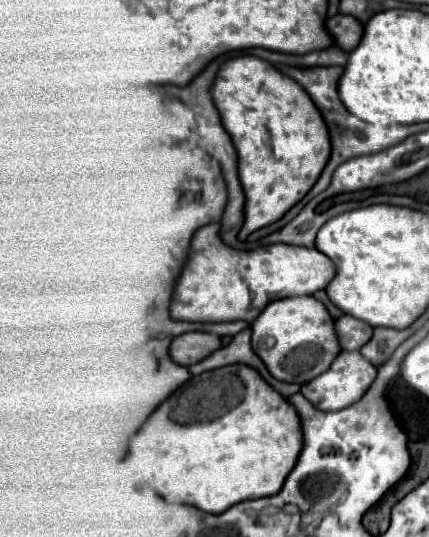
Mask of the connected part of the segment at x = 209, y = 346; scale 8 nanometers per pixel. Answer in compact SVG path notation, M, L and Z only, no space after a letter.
M196 331L176 337L170 345L170 355L178 365L194 365L194 361L202 361L202 357L208 357L218 347L222 347L222 337Z

